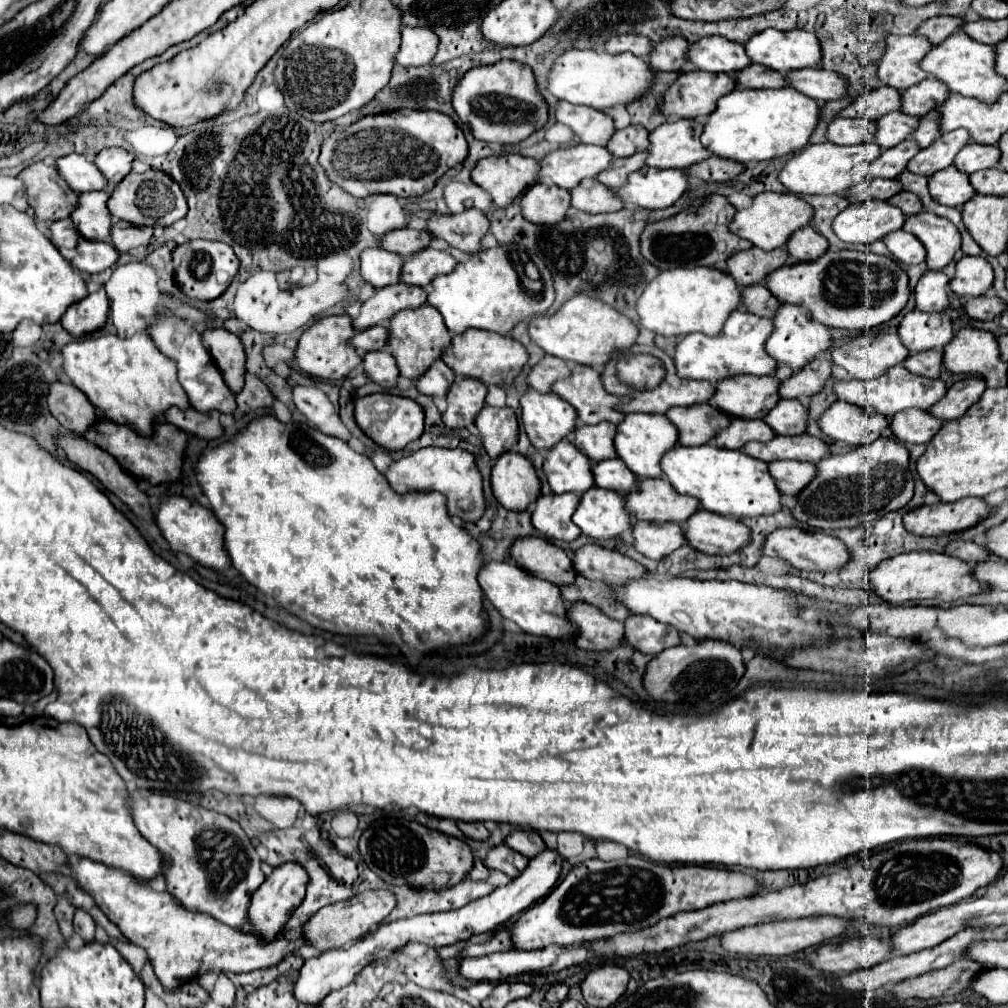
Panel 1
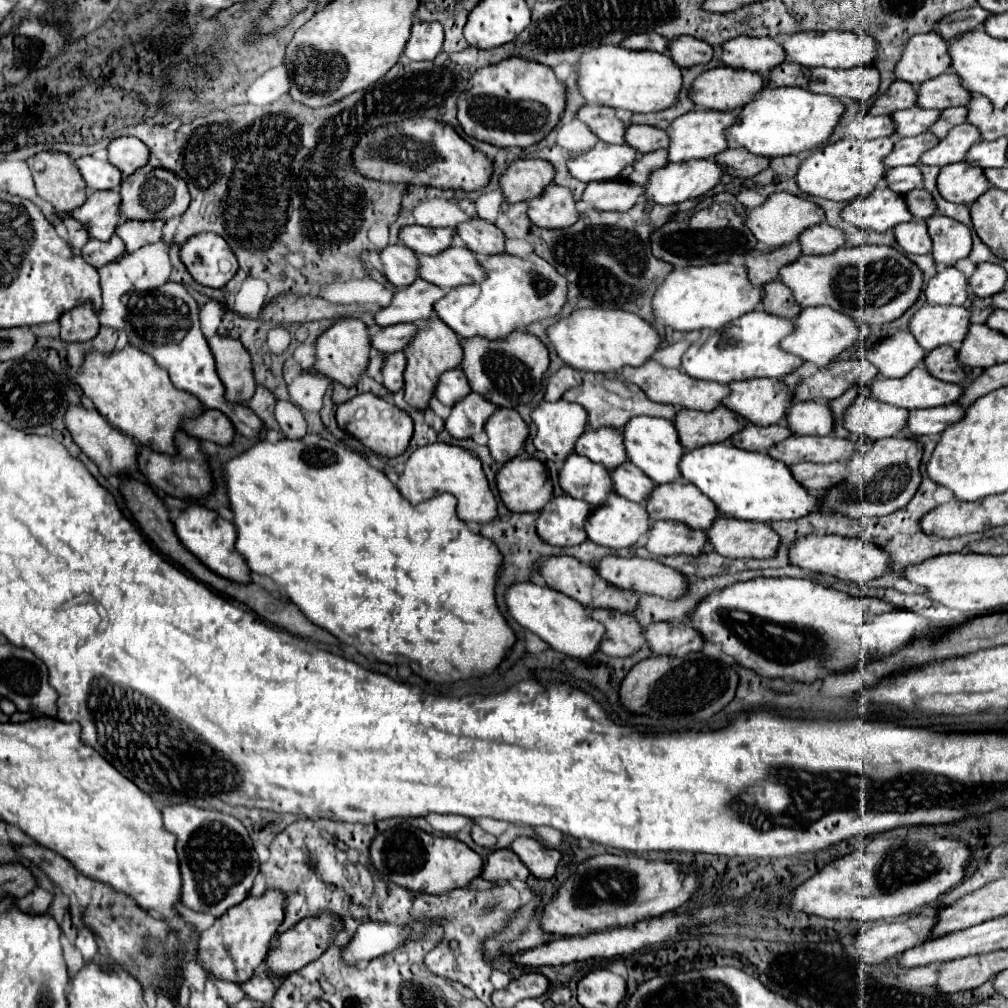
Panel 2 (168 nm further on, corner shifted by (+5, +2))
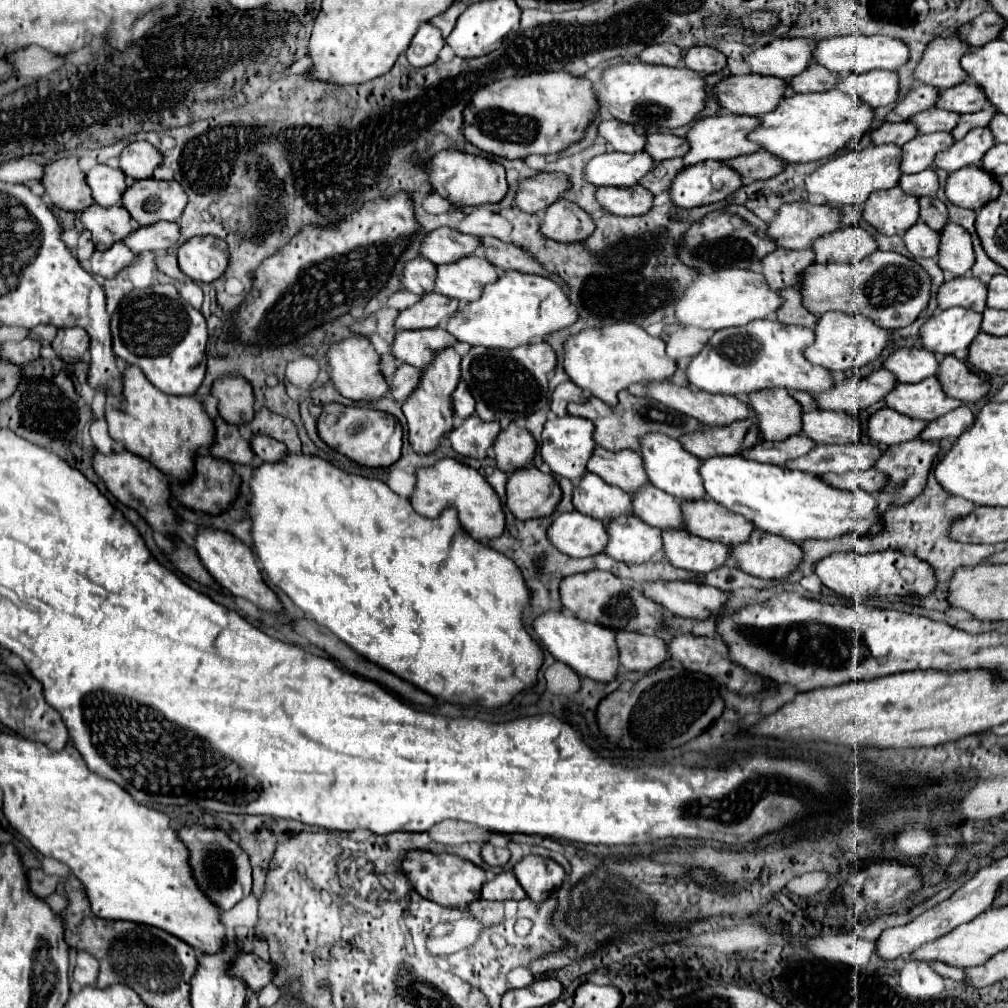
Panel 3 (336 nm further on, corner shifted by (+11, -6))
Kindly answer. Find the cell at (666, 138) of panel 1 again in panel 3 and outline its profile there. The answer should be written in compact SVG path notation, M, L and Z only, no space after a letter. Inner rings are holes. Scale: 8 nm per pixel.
M716 114L716 116L708 116L698 120L690 130L688 130L688 146L690 150L684 154L682 162L684 166L692 166L698 162L706 162L706 160L730 160L742 154L752 154L758 150L758 144L750 142L746 138L748 132L752 132L752 128L758 126L758 118L754 116L736 116L736 114Z

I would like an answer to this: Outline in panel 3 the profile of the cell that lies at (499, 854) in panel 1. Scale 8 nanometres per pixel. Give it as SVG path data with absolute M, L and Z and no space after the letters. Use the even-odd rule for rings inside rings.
M504 870L504 872L496 874L494 880L484 882L480 896L482 896L484 900L506 900L506 898L522 900L522 898L526 896L526 892L524 892L522 886L518 884L514 872L512 872L512 870Z

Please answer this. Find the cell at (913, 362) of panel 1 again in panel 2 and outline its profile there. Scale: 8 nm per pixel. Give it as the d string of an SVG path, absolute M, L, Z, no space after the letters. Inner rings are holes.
M940 346L928 352L928 356L924 358L924 364L928 372L932 372L932 376L936 376L942 382L960 384L966 378L964 366L958 360L958 352L952 346Z

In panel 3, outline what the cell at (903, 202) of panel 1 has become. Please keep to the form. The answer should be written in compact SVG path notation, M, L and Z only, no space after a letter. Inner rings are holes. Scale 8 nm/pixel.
M924 196L918 200L920 202L920 222L924 222L926 226L940 230L946 222L948 222L948 214L946 214L946 206L932 196Z

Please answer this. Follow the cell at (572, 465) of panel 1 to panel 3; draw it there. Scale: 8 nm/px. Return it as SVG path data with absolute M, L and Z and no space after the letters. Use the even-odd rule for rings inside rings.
M586 472L580 480L574 482L572 504L578 512L602 522L632 512L630 496L616 486L604 484L604 480L592 472Z

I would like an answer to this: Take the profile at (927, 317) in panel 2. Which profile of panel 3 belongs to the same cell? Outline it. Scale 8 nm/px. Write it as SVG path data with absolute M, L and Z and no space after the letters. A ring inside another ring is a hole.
M950 308L936 312L920 328L920 342L926 350L936 356L964 354L970 342L980 332L982 314L970 312L968 308Z

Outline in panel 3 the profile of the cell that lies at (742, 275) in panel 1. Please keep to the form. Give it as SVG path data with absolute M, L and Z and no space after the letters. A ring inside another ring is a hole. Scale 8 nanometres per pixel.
M776 248L774 252L762 258L762 276L766 278L766 284L770 284L772 290L784 290L788 286L798 286L800 274L812 262L812 250L794 252L786 248Z

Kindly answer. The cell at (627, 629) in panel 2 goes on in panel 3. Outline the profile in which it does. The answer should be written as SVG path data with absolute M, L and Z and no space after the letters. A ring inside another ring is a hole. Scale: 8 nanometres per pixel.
M616 632L616 646L618 646L618 660L626 670L640 670L650 672L666 658L664 640L656 638L654 634L642 632Z

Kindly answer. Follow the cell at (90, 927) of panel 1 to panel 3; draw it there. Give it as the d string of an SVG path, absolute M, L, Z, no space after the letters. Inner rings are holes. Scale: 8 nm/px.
M78 952L76 958L76 968L74 968L74 980L80 986L94 984L98 976L98 962L88 954L88 952Z

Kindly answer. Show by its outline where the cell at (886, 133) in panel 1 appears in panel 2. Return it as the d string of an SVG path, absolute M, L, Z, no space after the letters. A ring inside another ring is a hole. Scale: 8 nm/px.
M920 106L894 112L892 118L896 120L896 136L894 138L906 138L906 136L918 136L926 132L938 118L940 110L926 110Z

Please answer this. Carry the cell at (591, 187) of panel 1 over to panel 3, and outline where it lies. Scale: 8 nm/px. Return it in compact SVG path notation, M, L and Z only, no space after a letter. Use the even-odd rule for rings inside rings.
M600 186L596 190L598 204L614 216L642 216L652 208L652 194L642 186L612 188Z

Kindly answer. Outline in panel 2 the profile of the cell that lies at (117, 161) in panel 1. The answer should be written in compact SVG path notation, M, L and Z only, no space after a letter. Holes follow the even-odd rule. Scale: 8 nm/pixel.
M134 136L116 138L108 146L108 162L120 168L122 176L134 174L138 168L146 166L148 158L150 158L148 146Z

